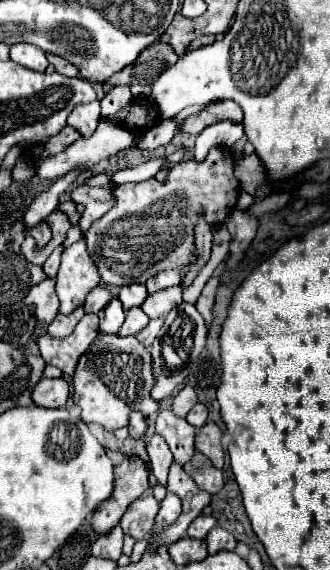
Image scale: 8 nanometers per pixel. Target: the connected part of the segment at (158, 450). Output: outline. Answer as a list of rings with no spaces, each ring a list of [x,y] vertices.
[[[151,436],[149,444],[147,444],[147,452],[149,452],[149,464],[151,464],[151,472],[155,474],[157,482],[161,486],[167,484],[167,474],[169,474],[169,466],[173,464],[173,454],[169,450],[169,446],[165,444],[165,440],[161,436]]]

